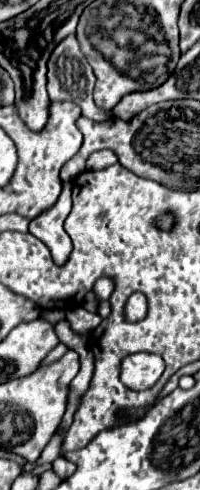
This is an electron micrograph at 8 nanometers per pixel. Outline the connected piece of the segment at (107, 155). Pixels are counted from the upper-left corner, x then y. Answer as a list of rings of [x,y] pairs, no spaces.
[[[104,149],[92,153],[86,161],[87,170],[101,170],[118,162],[117,156],[112,150]]]

